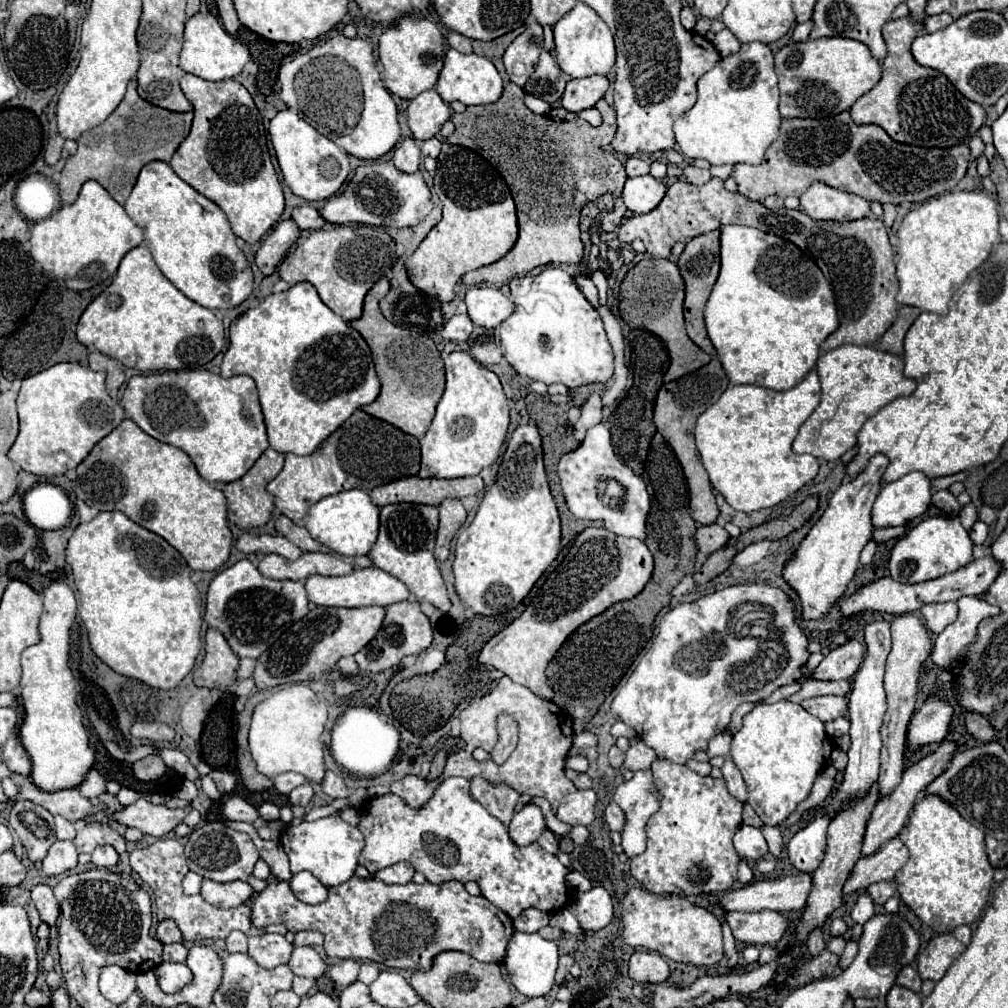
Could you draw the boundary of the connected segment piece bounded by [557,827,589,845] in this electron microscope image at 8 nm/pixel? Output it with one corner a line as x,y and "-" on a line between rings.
573,827
567,835
557,835
557,837
559,839
571,839
575,845
581,845
589,839
589,831
587,831
587,827

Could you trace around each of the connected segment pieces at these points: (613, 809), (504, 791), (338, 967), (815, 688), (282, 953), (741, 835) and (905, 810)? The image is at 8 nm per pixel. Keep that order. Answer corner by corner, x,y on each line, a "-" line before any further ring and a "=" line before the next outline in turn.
613,801
605,807
603,819
605,819
605,823
609,825
611,831
621,831
621,827
623,827
623,823
625,823
625,815
623,815
623,811
621,811
619,805
615,805
=
471,777
469,793
475,801
479,801
491,815
501,819
503,823
509,823
513,817
513,807
519,801
519,793
511,789
509,785
491,785
483,777
=
343,959
343,961
337,961
335,965
329,967
329,977
339,987
351,985
357,979
357,973
359,973
359,963
353,959
=
809,679
803,683
801,691
797,695
787,697
787,701
791,703
801,703
803,699
809,697
817,697
817,695
847,695
851,691
851,683
849,681
817,681
817,679
=
265,933
259,937
249,937
249,957
263,969
273,969
287,963
291,949
293,945
283,935
=
749,825
739,827
739,831
733,837
733,845
735,845
737,853
747,861
757,861
769,853
761,831
755,827
749,827
=
943,741
939,745
939,749
927,757
923,757
921,761
917,761
915,765
909,765
903,773
903,781
895,787
895,791
883,799
879,799
879,803
875,805
873,813
871,813
871,819
867,823
867,833
865,833
865,841
863,841
863,849
861,853
863,855
873,855
883,843
887,843
889,839
897,837
901,833
901,829
905,827
905,821
909,817
909,811
913,809
913,803
917,801
917,797
921,795
921,791
927,789
927,785
939,777
943,773
943,769
951,763
953,755
957,753
957,745
955,741

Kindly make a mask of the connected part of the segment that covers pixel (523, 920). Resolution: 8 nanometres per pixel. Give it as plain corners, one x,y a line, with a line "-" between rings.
525,909
517,919
513,919
515,931
521,933
537,933
547,923
549,923
549,913
539,909

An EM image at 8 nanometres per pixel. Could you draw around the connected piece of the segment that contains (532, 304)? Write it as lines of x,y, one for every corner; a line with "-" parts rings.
543,267
537,275
515,277
509,287
515,311
499,325
499,337
505,359
519,375
527,375
529,379
543,381
547,385
563,383
569,389
597,381
607,383
613,377
613,349
607,339
603,321
599,313
587,303
573,277
569,277
559,267

